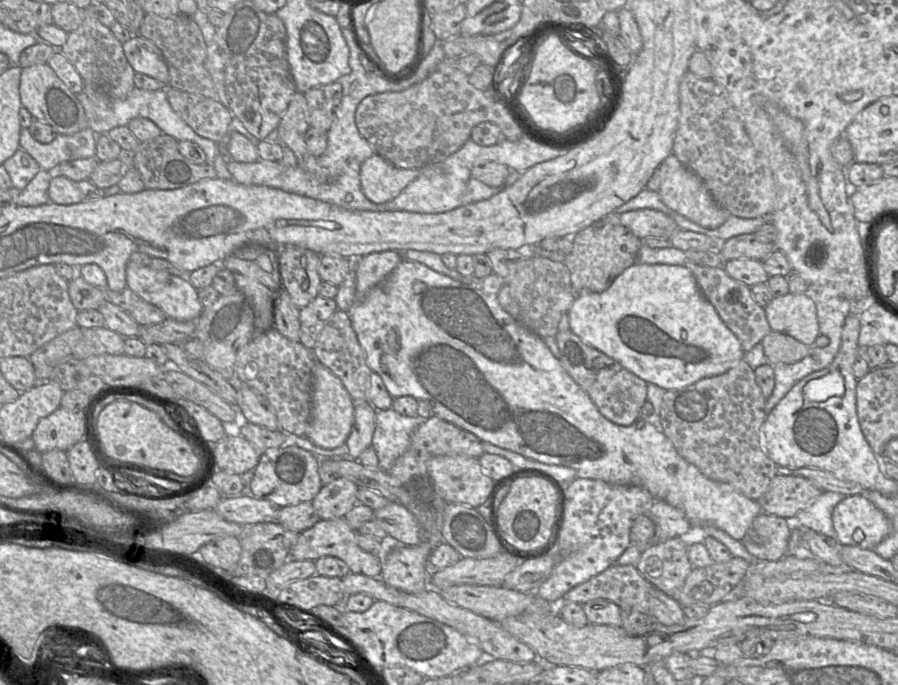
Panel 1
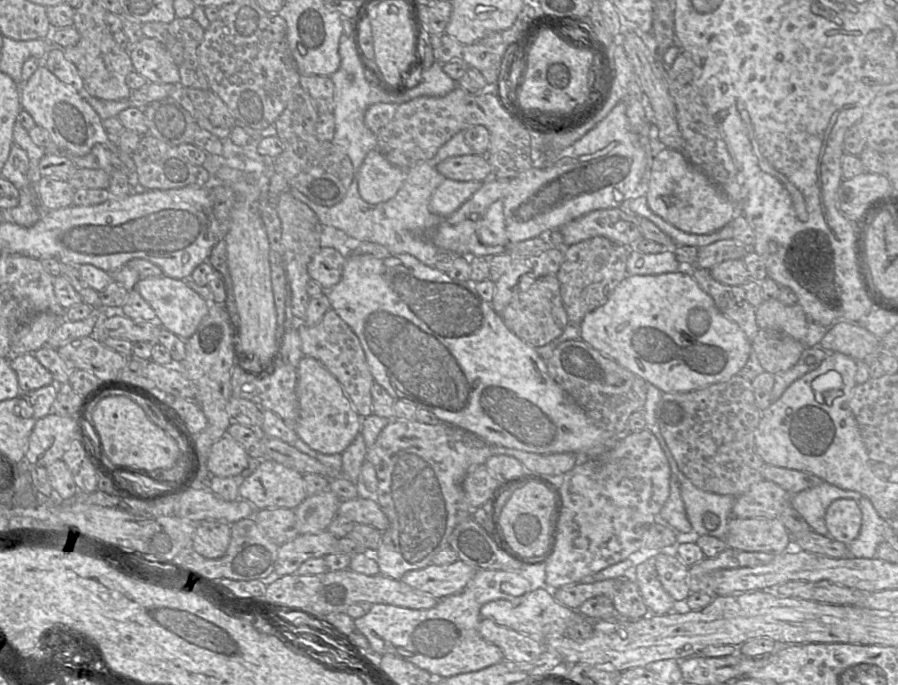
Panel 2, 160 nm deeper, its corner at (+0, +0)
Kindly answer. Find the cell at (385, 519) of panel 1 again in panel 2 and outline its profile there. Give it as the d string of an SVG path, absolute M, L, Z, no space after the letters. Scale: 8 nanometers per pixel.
M358 496L350 500L341 500L337 514L345 516L355 523L370 525L381 533L390 526L387 516L374 497L363 498Z

